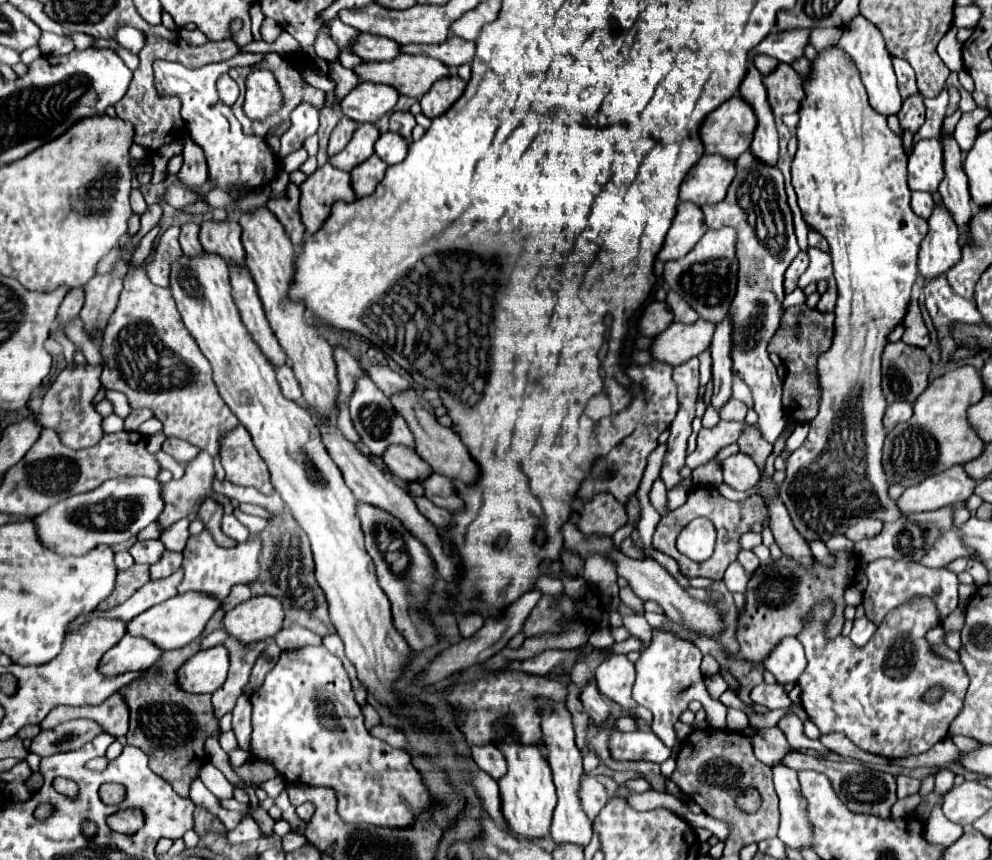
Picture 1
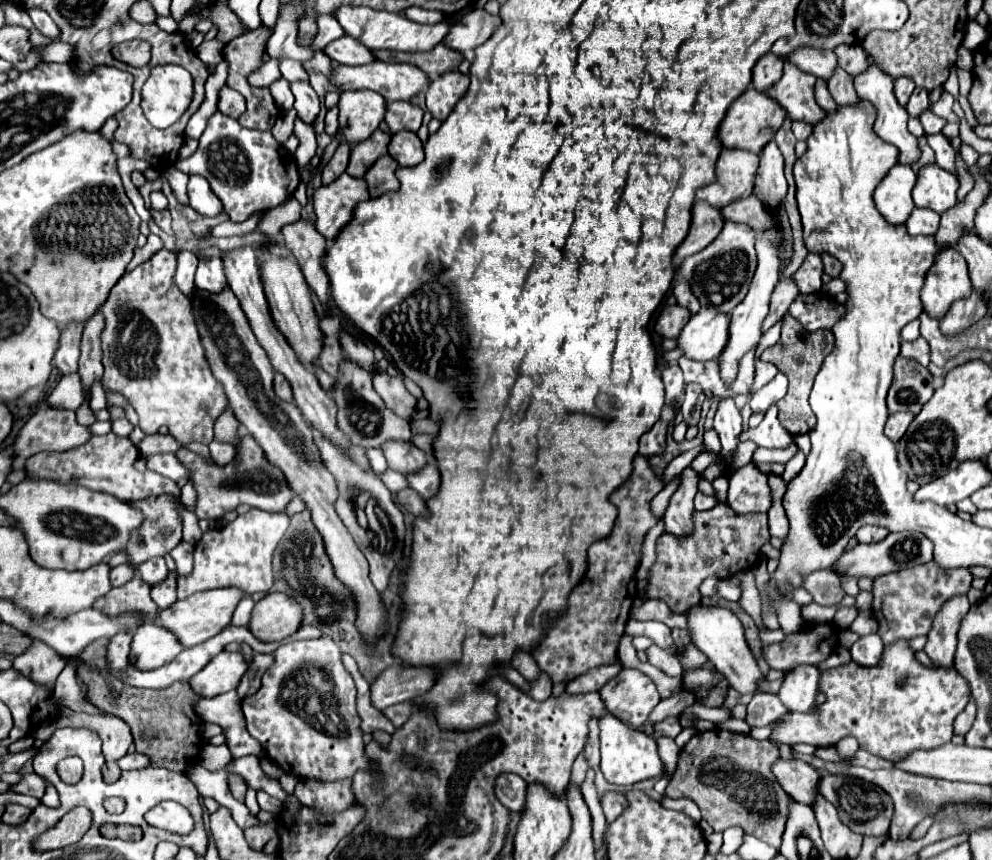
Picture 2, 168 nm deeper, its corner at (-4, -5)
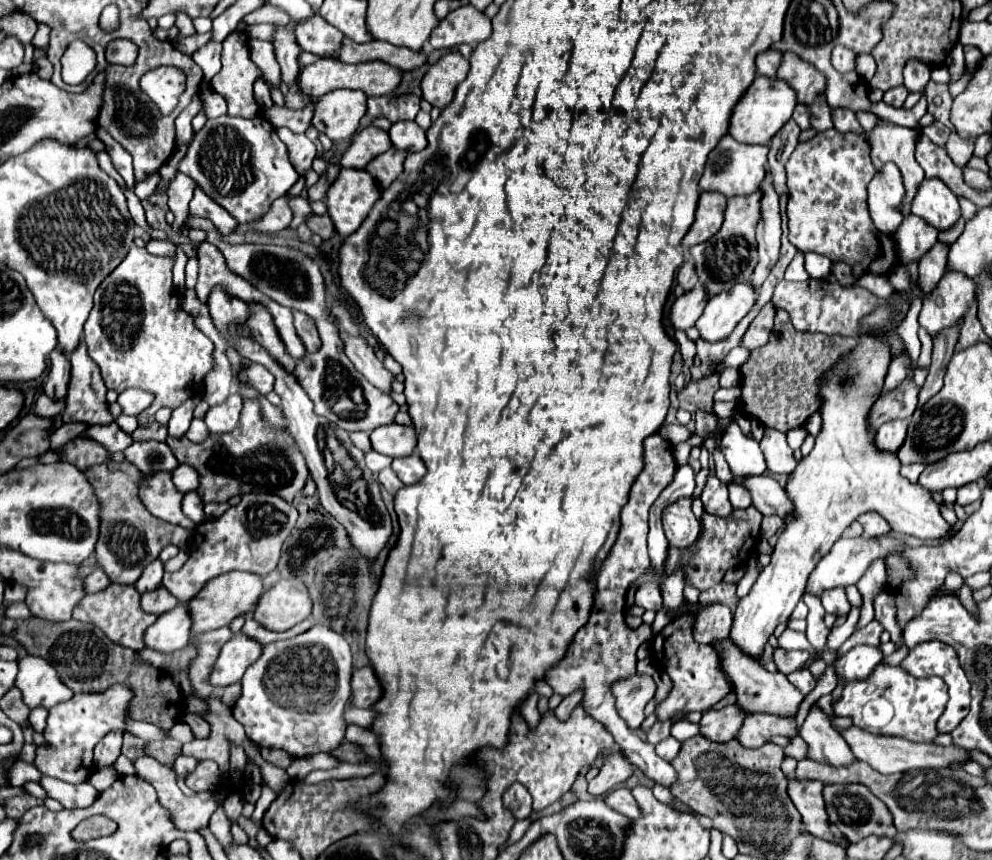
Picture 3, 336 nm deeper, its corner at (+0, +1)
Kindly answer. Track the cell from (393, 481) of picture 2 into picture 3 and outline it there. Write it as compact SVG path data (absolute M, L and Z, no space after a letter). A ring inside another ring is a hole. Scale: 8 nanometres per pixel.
M367 451L367 453L365 453L365 465L367 465L373 473L379 473L379 469L389 467L391 461L393 461L393 459L389 459L389 457L385 457L385 455L379 455L377 451Z

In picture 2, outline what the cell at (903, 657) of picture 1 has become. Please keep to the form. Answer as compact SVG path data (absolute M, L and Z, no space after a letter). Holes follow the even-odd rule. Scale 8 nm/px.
M905 639L885 645L885 657L881 657L881 665L873 665L873 669L853 665L853 661L839 667L821 669L819 691L825 695L821 709L817 709L817 713L785 713L779 719L781 725L773 731L771 739L787 745L809 743L815 747L831 747L839 739L851 735L859 741L861 749L889 761L901 761L901 757L907 757L913 751L929 751L949 743L953 737L953 721L971 699L969 683L957 673L957 669L929 669L921 665L915 657L915 651L909 647L909 641Z

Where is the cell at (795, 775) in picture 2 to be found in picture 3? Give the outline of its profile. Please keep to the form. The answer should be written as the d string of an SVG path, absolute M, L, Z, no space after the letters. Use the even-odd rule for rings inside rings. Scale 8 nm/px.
M789 779L789 797L793 799L797 811L803 817L803 827L811 835L835 843L833 833L829 831L829 815L823 801L823 785L817 781L799 781Z

